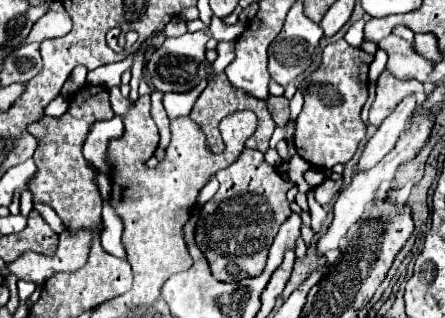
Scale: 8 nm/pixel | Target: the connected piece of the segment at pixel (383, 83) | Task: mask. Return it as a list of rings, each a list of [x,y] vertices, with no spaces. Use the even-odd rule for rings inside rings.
[[[388,69],[382,71],[382,75],[378,77],[376,83],[376,101],[370,109],[370,117],[368,117],[368,125],[378,127],[380,121],[384,121],[384,117],[388,117],[388,113],[392,113],[392,109],[408,95],[408,93],[422,93],[424,87],[420,81],[416,79],[396,79]]]

